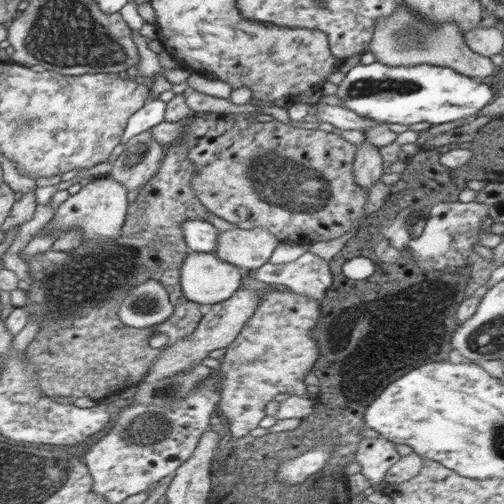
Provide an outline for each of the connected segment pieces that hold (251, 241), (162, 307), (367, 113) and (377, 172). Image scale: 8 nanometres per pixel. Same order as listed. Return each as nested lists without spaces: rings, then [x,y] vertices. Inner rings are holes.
[[[263,226],[219,231],[215,255],[224,262],[239,267],[245,273],[268,263],[280,240]]]
[[[158,278],[149,279],[121,302],[119,319],[131,328],[150,328],[164,322],[174,312],[168,292]]]
[[[376,61],[373,64],[356,64],[348,70],[335,95],[342,100],[340,106],[362,118],[388,125],[410,126],[427,122],[433,126],[456,122],[466,116],[478,116],[480,110],[494,100],[493,92],[488,84],[450,68],[430,64],[388,66]]]
[[[361,137],[357,138],[356,147],[357,151],[353,164],[354,182],[356,182],[356,186],[364,188],[368,194],[370,188],[382,179],[383,155],[380,148]]]

